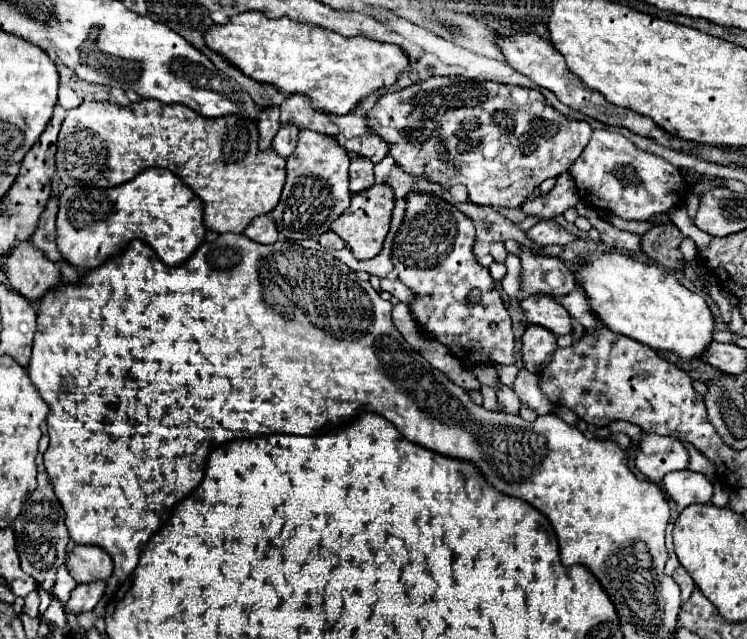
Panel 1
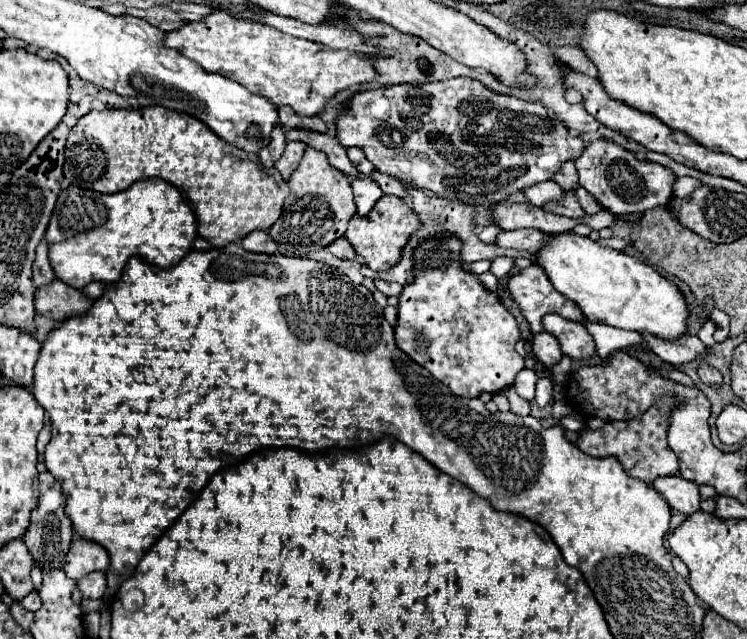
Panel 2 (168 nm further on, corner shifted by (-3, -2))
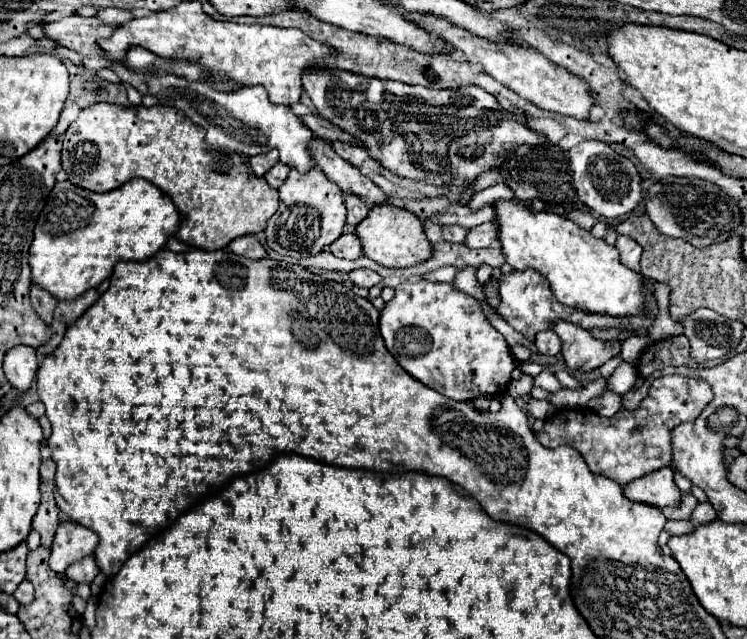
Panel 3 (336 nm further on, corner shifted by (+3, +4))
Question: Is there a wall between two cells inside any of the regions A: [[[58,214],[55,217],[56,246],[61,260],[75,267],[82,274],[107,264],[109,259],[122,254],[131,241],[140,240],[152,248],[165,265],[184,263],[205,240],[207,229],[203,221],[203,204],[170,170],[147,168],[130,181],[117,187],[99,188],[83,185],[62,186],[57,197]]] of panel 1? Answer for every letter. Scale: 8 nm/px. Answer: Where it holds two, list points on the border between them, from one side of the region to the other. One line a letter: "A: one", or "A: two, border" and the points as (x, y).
A: one

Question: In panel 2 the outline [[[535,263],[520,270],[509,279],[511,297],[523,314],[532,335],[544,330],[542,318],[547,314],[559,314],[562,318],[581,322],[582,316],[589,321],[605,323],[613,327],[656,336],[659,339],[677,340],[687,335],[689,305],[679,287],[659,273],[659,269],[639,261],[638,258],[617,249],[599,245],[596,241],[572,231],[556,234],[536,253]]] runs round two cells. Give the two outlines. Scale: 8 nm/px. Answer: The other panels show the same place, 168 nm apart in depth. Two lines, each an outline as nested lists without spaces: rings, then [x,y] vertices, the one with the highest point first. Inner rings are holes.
[[[572,231],[565,233],[556,234],[555,238],[550,239],[549,242],[544,244],[544,247],[536,253],[535,263],[540,265],[542,270],[544,270],[549,277],[550,283],[553,284],[553,287],[562,293],[565,298],[572,299],[579,309],[582,311],[582,316],[587,317],[589,321],[594,321],[598,323],[605,323],[606,325],[612,325],[613,327],[619,327],[621,329],[627,329],[631,331],[636,331],[640,334],[648,334],[656,336],[659,339],[665,340],[677,340],[683,335],[687,335],[687,321],[689,321],[689,305],[683,296],[683,293],[679,290],[679,287],[669,279],[665,278],[659,273],[659,269],[648,264],[648,262],[639,261],[638,258],[628,255],[626,252],[621,252],[617,249],[605,247],[599,245],[596,241],[589,239],[588,236],[583,237],[581,235],[575,234]]]
[[[534,263],[530,267],[520,270],[509,279],[508,288],[511,297],[517,303],[517,306],[523,314],[526,322],[529,322],[529,328],[532,335],[542,333],[544,330],[542,318],[547,314],[559,314],[562,318],[570,319],[574,322],[581,322],[582,311],[572,299],[565,298],[562,293],[559,293],[553,284],[550,283],[546,272],[542,270],[540,265]]]

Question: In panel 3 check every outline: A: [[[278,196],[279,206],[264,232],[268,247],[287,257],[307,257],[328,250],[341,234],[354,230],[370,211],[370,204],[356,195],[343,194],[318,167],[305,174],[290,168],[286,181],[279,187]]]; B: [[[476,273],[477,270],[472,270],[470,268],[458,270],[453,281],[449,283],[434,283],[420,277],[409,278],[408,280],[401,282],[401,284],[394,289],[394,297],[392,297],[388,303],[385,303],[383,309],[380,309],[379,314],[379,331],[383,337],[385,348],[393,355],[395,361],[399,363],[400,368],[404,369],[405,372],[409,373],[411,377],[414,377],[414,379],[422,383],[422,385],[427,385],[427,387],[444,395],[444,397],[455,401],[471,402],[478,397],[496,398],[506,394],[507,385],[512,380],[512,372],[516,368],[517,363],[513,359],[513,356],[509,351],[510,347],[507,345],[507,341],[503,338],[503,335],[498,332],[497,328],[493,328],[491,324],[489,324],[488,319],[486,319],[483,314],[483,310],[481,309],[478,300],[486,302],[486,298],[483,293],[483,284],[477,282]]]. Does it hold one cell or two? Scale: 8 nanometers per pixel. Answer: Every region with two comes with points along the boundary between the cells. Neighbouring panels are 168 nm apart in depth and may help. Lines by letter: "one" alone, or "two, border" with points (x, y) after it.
A: two, border (345, 195), (343, 197), (345, 230)
B: two, border (450, 284), (470, 294), (477, 300)

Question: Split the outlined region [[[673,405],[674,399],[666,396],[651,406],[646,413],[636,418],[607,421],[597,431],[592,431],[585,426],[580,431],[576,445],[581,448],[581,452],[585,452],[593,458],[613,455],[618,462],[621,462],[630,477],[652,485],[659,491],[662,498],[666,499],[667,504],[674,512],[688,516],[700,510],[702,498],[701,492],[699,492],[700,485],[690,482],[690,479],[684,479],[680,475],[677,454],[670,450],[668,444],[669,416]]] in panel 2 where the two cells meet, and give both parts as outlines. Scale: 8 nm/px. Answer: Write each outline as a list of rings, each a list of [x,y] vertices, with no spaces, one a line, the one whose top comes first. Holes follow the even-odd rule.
[[[666,396],[651,406],[646,413],[636,418],[607,421],[597,431],[592,431],[585,426],[580,431],[576,445],[581,448],[581,452],[585,452],[593,458],[613,455],[618,462],[621,462],[630,477],[649,485],[652,485],[660,477],[679,475],[677,454],[670,450],[668,444],[669,416],[673,405],[674,399],[671,396]]]
[[[680,474],[660,477],[654,481],[652,487],[659,491],[674,512],[688,516],[700,510],[702,501],[700,485],[682,478]]]

